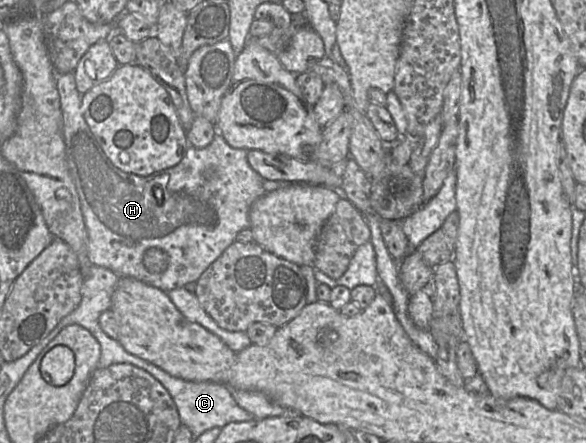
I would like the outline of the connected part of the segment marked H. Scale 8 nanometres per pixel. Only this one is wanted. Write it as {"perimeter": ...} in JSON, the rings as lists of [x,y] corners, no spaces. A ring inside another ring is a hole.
{"perimeter":[[[74,73],[56,74],[56,85],[60,98],[66,161],[87,229],[88,265],[107,268],[119,277],[131,277],[167,293],[197,282],[208,267],[236,241],[237,234],[250,227],[250,208],[266,192],[264,179],[247,161],[249,150],[231,147],[217,133],[205,148],[189,146],[182,160],[171,168],[149,176],[125,173],[108,159],[86,123],[81,110],[82,94],[76,88]],[[152,247],[162,249],[168,255],[168,267],[162,273],[147,271],[143,263],[145,251]]]}

